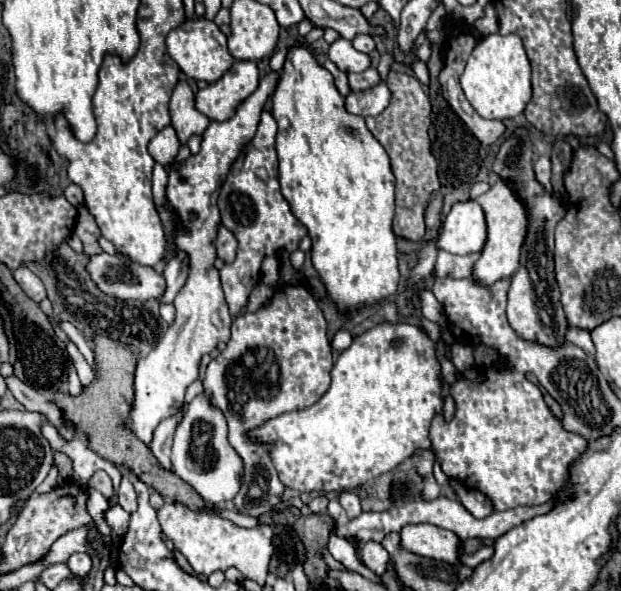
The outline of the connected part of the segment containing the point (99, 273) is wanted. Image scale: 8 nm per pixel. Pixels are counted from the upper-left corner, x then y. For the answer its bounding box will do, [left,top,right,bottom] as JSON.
[88,253,166,301]

